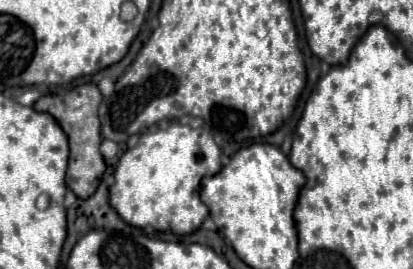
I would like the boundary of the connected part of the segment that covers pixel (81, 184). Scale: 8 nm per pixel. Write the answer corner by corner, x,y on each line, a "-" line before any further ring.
94,83
74,87
66,95
40,97
34,103
34,109
50,113
60,123
60,127
64,129
64,133
70,139
70,163
68,163
68,173
66,173
66,185
80,199
88,199
94,195
94,191
98,189
100,179
106,171
106,163
104,163
104,157
100,153
100,143
102,143
100,121
98,121
100,103
102,103
102,93

